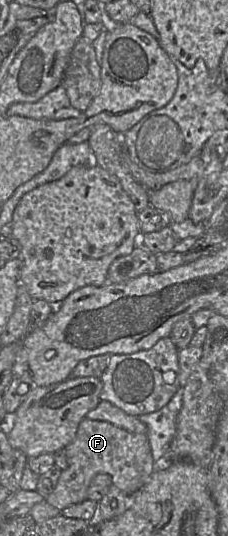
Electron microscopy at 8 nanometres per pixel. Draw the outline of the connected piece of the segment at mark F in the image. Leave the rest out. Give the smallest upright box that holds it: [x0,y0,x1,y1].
[45,418,156,511]

